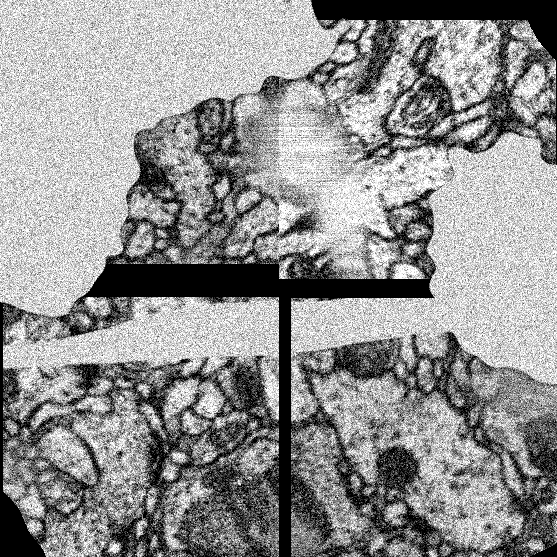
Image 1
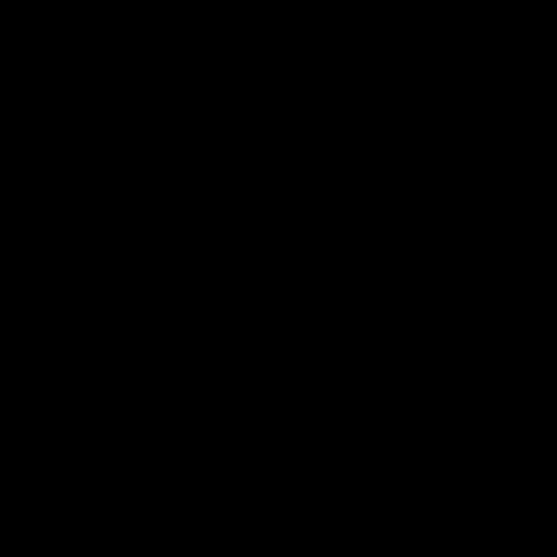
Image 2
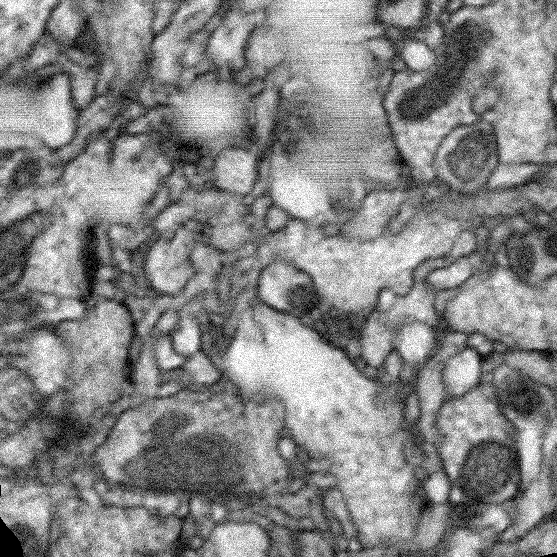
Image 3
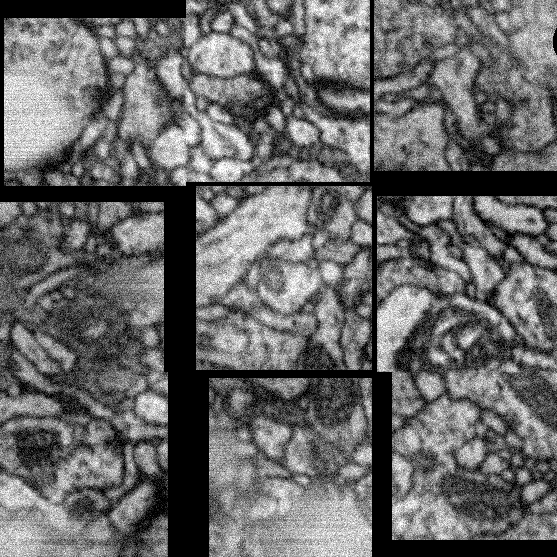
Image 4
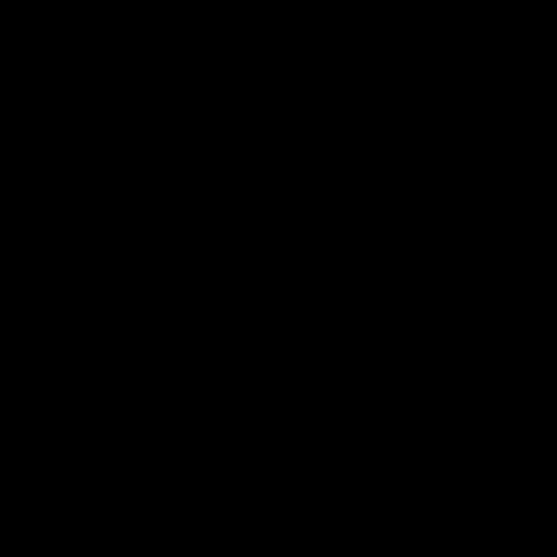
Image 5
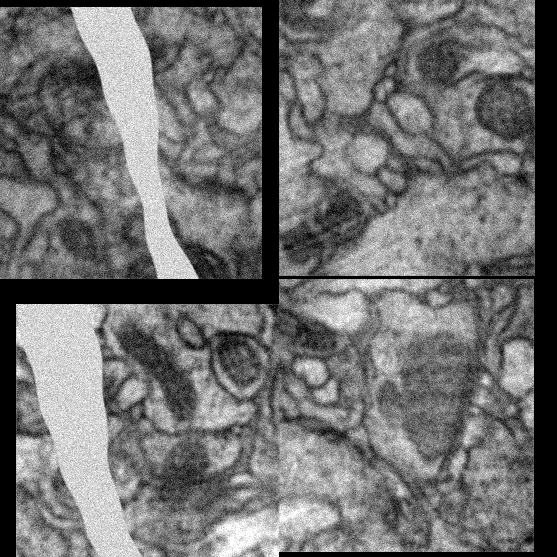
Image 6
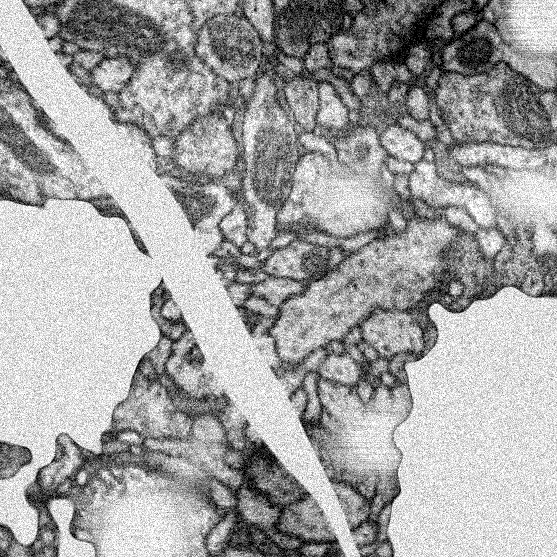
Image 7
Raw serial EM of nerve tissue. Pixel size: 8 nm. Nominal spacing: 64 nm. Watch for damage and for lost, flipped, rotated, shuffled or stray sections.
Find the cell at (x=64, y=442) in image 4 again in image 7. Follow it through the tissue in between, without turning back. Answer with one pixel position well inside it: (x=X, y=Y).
(x=504, y=108)

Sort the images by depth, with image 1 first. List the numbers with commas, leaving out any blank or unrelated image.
1, 6, 3, 7, 4

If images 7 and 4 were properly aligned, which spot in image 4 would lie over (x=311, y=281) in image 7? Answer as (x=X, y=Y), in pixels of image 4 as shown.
(x=272, y=260)

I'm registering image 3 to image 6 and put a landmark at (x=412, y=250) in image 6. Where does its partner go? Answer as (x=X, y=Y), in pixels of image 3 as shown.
(x=328, y=407)

